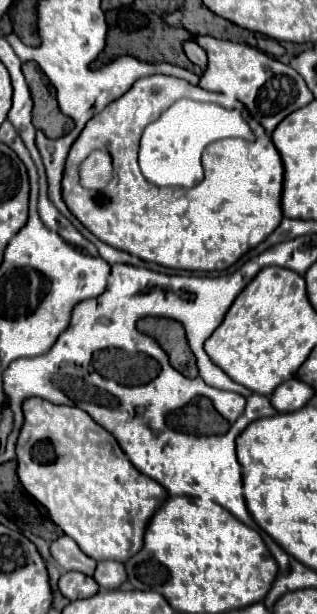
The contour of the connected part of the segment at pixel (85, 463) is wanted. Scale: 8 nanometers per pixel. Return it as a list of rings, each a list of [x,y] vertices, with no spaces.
[[[27,398],[23,402],[23,428],[17,438],[17,476],[23,488],[39,500],[47,510],[51,520],[77,542],[77,546],[93,560],[117,560],[125,562],[137,550],[141,550],[145,528],[149,518],[167,498],[165,488],[141,474],[125,452],[119,448],[117,440],[103,430],[93,418],[75,406],[57,406],[43,398]]]

